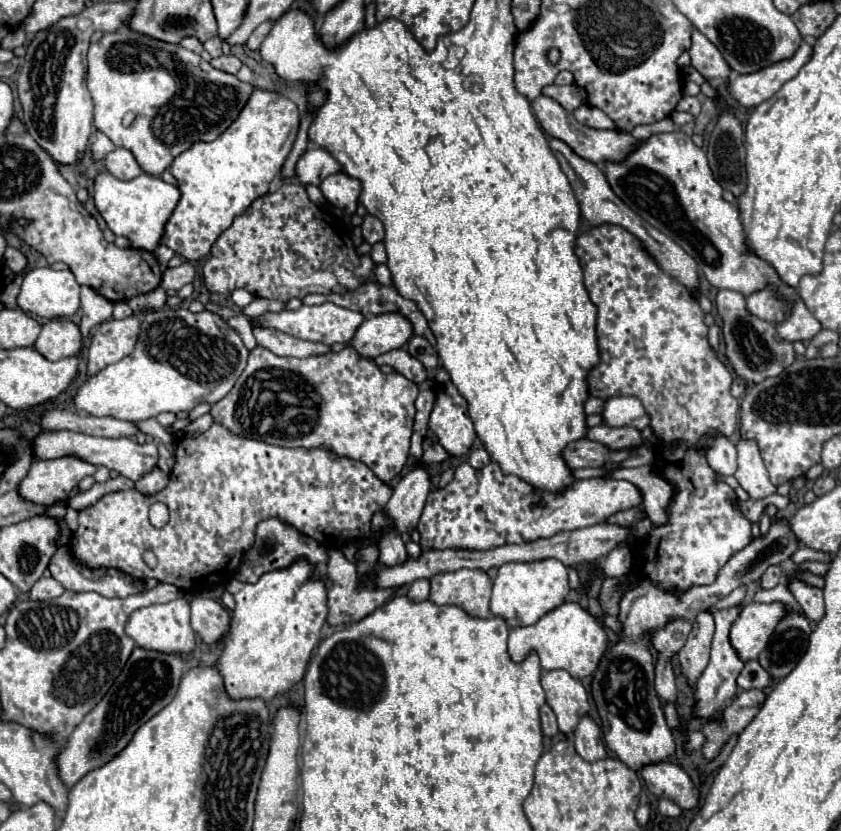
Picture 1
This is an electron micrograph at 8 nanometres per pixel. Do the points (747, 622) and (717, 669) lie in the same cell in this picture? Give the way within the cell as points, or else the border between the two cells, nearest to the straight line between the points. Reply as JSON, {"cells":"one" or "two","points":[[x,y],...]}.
{"cells":"two","points":[[744,604],[738,619],[732,624],[730,642],[736,649],[738,656],[745,663]]}

